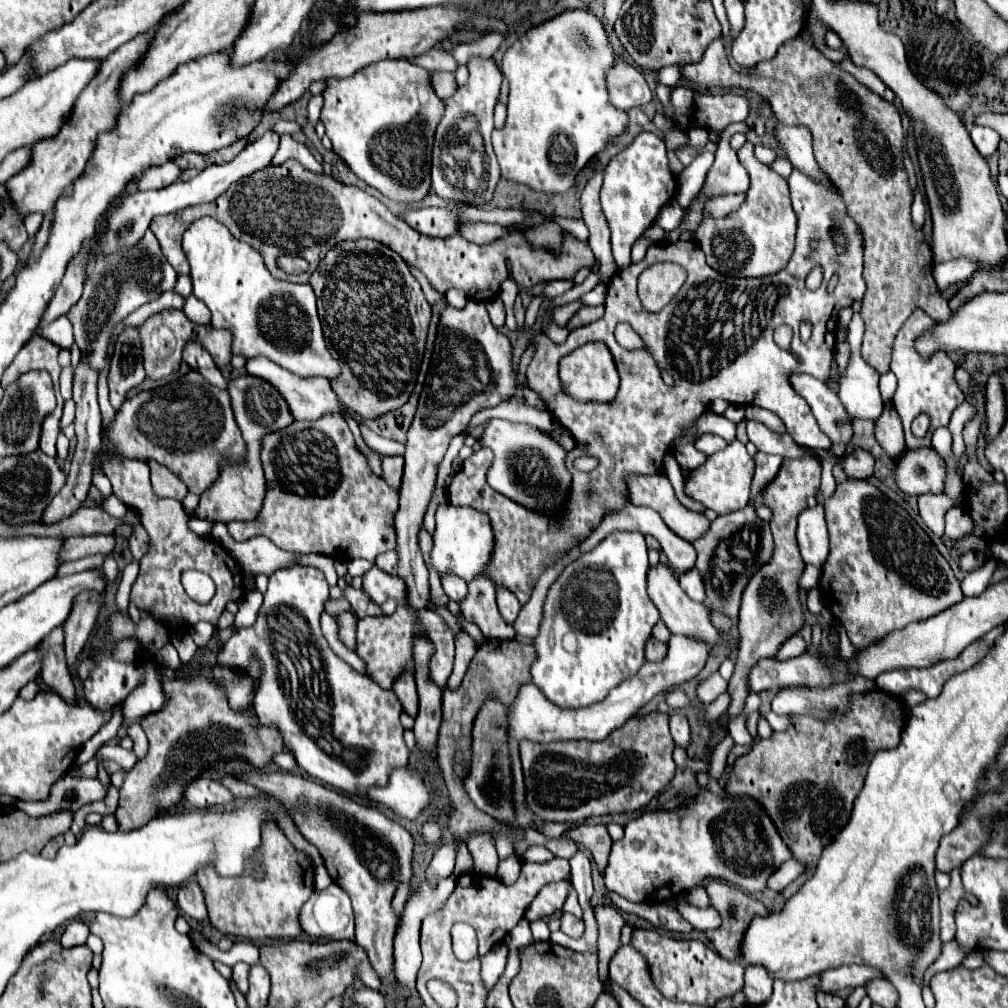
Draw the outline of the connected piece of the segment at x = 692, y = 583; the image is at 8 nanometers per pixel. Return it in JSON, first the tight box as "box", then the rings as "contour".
{"box":[679,569,705,601],"contour":[[[691,569],[689,573],[679,577],[679,585],[681,589],[693,599],[693,601],[703,601],[705,599],[705,591],[703,591],[703,581],[699,579],[699,573],[695,569]]]}

